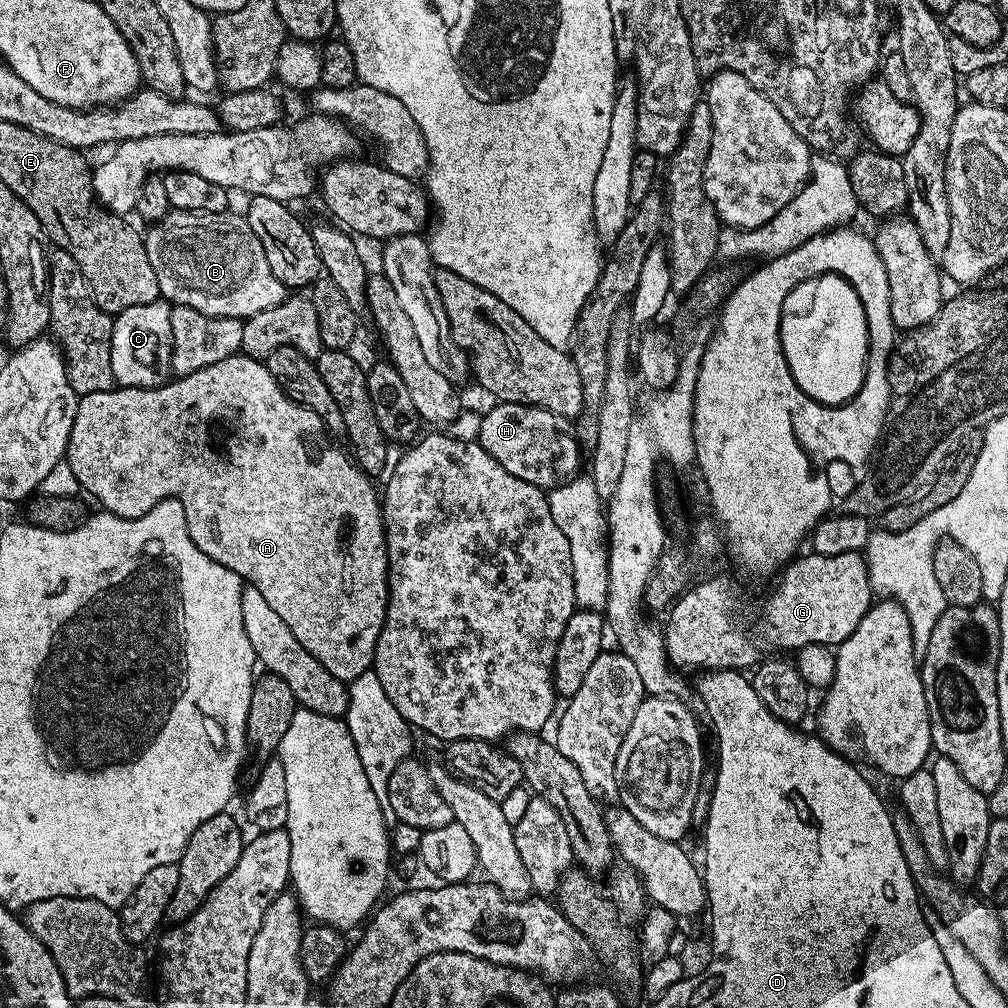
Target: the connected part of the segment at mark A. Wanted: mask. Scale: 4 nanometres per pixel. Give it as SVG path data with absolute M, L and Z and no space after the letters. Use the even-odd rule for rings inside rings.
M237 354L230 358L222 358L222 362L214 362L210 366L206 366L202 370L198 370L194 374L179 376L169 379L168 383L160 385L159 388L121 388L119 386L110 389L108 392L99 392L98 394L86 394L79 397L76 401L76 413L74 414L74 426L70 430L70 438L68 439L68 450L66 453L66 468L72 471L72 476L101 504L105 513L113 516L121 516L124 520L133 520L134 518L142 518L142 514L146 514L150 510L154 510L154 506L158 506L158 502L163 500L177 500L182 502L182 510L184 511L184 519L190 525L192 541L194 546L198 546L198 550L202 550L202 554L206 554L214 562L218 562L222 566L226 566L234 574L238 574L241 581L247 582L251 587L258 590L258 594L262 594L262 598L266 598L266 602L278 613L278 618L282 618L282 622L286 622L286 626L290 626L290 634L294 634L294 638L298 638L298 642L302 642L304 649L314 658L318 658L318 662L322 662L322 666L326 666L326 670L330 670L330 674L334 674L334 678L349 682L358 678L364 671L373 667L376 659L376 643L380 637L380 631L384 625L384 618L388 614L388 551L386 550L386 540L384 538L384 513L382 511L382 500L372 489L373 481L360 468L356 467L351 455L343 447L340 448L324 448L317 456L311 456L308 448L304 445L304 440L308 440L311 436L316 436L319 432L325 431L324 423L318 418L318 414L314 414L309 408L304 408L300 404L295 404L283 390L274 382L274 378L268 372L267 363L255 360L252 356ZM348 520L352 520L352 536L356 541L349 546L348 552L352 557L349 558L348 564L344 561L344 544L340 541L340 535L344 532Z

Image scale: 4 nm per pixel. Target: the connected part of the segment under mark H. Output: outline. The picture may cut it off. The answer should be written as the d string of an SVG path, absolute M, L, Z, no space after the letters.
M496 402L493 405L488 413L480 416L479 444L498 466L502 466L502 470L510 470L514 478L522 478L522 482L530 482L545 490L551 489L558 480L556 447L560 444L560 436L556 433L557 416L529 404Z

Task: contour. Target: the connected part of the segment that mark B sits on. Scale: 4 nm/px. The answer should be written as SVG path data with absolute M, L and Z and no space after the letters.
M170 210L164 219L155 221L149 227L152 228L149 232L143 233L146 254L150 258L150 266L154 266L163 299L173 305L185 304L207 316L225 316L235 320L270 310L270 306L282 303L286 298L286 289L278 278L274 278L274 270L270 270L270 262L266 262L262 242L258 242L254 230L250 230L247 219L243 215L235 216L234 212L210 214Z

